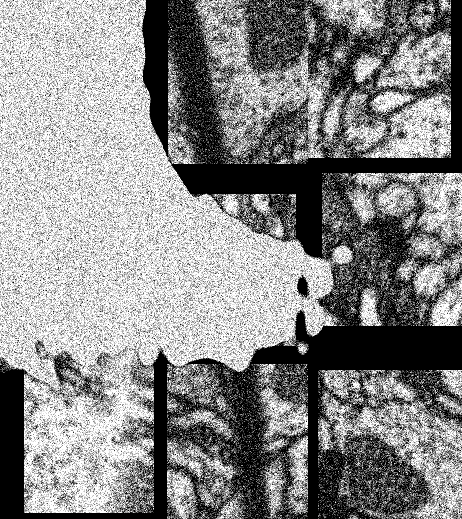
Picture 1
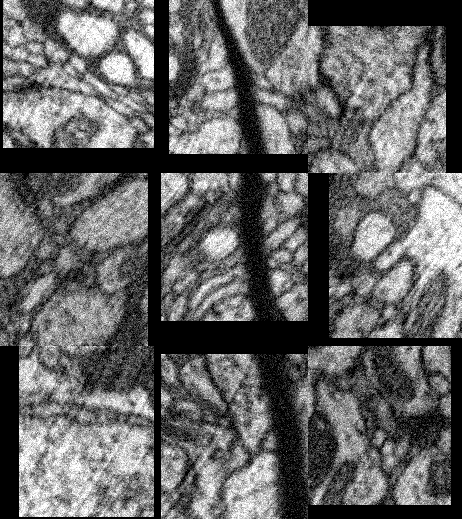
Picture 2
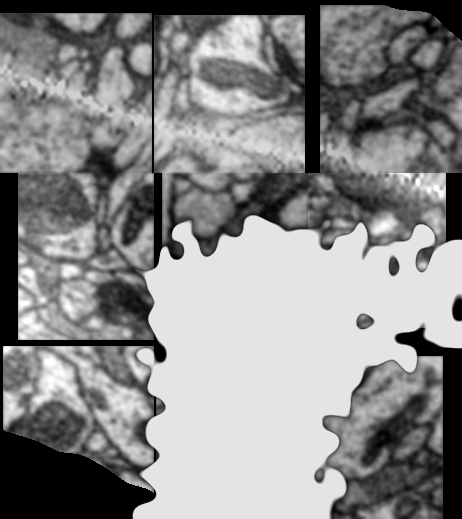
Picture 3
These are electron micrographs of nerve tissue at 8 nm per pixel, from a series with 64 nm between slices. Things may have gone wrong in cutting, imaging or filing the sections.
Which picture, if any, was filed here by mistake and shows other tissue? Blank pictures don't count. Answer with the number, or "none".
none

